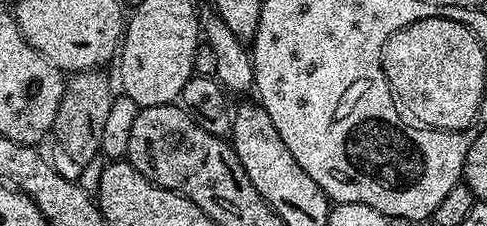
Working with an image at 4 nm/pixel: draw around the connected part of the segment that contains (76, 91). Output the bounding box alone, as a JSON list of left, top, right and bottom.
[52,69,115,165]

